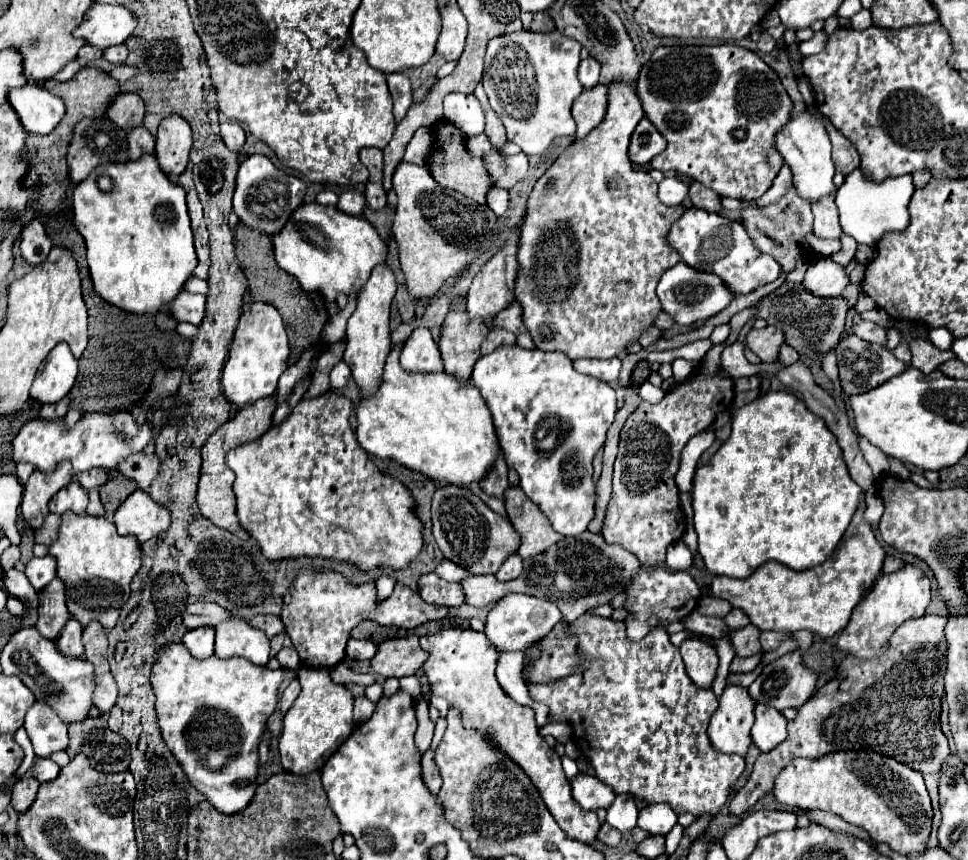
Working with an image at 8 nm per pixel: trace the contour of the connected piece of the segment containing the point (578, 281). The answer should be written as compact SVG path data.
M611 81L607 85L607 103L609 105L607 105L605 119L585 139L577 139L571 147L567 147L555 159L555 163L543 173L543 177L537 181L537 185L535 185L535 189L533 189L529 201L527 201L527 215L523 219L521 239L519 239L519 277L517 277L517 285L515 285L515 299L523 305L525 327L529 329L537 349L541 349L541 351L561 351L571 361L583 359L583 357L609 359L609 357L617 357L621 351L627 351L627 343L637 341L641 331L651 327L653 319L661 311L661 303L657 301L657 295L655 295L657 281L661 279L661 275L669 267L673 267L681 261L677 251L667 245L667 233L669 233L673 221L677 221L685 213L685 207L683 205L673 205L671 207L671 205L661 203L659 197L657 197L657 183L649 177L647 171L637 169L629 161L629 155L627 155L631 133L635 131L637 123L645 117L643 109L641 109L641 99L637 97L635 85L627 85L623 81Z

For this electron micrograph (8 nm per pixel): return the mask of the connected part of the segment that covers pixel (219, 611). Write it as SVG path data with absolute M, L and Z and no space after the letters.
M193 603L185 609L183 613L183 625L187 625L187 629L197 629L203 625L211 625L217 627L219 623L223 623L225 619L229 619L231 613L227 609L223 609L217 603Z

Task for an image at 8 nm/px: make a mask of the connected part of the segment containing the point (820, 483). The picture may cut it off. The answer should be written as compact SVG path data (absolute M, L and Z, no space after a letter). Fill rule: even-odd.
M767 391L765 395L761 395L759 399L755 399L753 403L733 411L733 431L729 435L729 439L719 447L719 451L707 461L703 463L697 473L695 473L695 489L693 489L693 511L695 511L695 531L699 535L699 553L705 561L705 567L713 573L713 575L727 575L727 577L737 577L737 579L747 579L759 565L763 565L765 561L779 561L785 567L793 569L793 571L805 571L811 569L819 563L823 563L833 549L837 547L839 539L843 537L845 529L851 523L853 513L857 511L859 505L859 497L861 497L861 489L859 485L851 479L841 447L837 443L837 439L833 439L833 433L827 429L827 425L823 423L821 417L817 417L815 413L811 413L807 409L807 405L795 397L789 391Z

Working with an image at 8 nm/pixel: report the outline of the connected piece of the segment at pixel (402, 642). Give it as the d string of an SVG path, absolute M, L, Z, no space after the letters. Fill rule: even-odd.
M417 635L395 637L379 645L377 655L371 659L371 669L381 677L407 677L415 675L427 657L429 653L421 649Z

